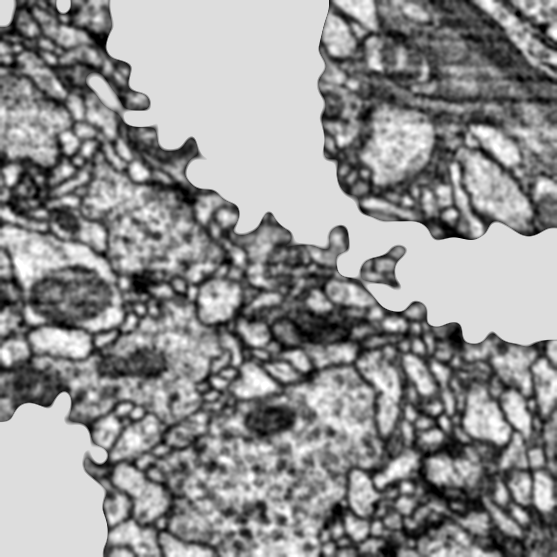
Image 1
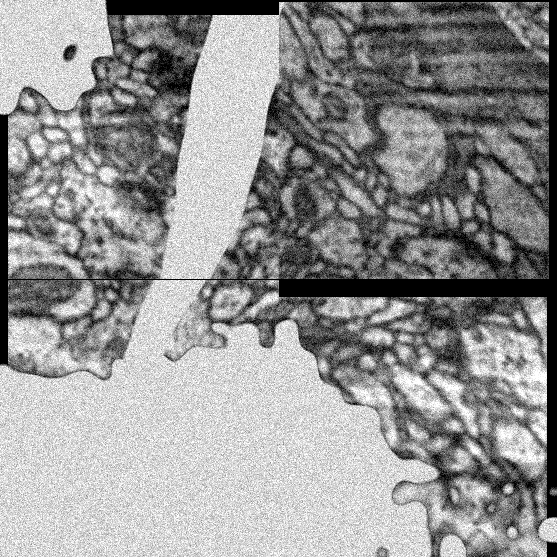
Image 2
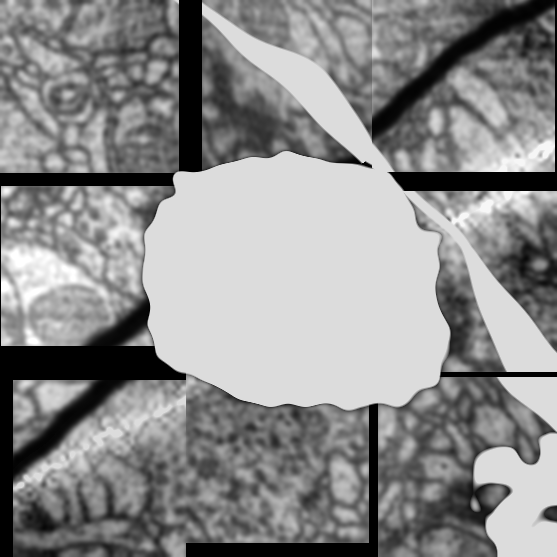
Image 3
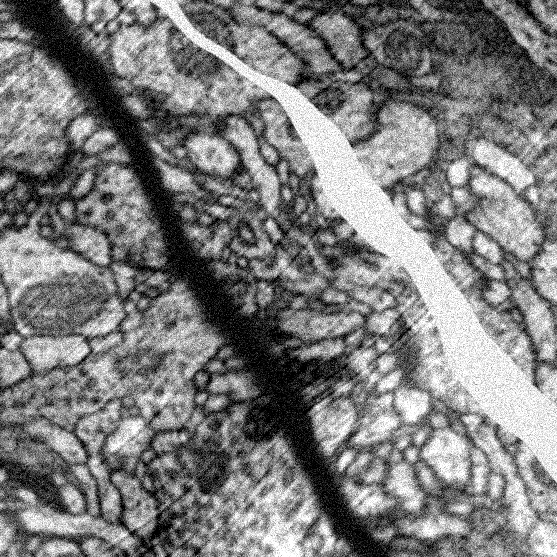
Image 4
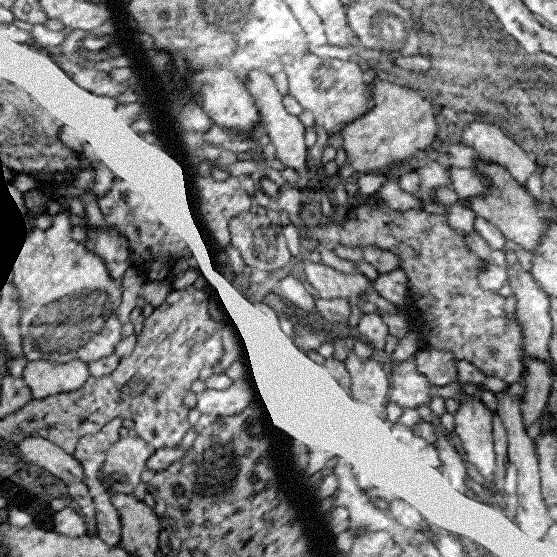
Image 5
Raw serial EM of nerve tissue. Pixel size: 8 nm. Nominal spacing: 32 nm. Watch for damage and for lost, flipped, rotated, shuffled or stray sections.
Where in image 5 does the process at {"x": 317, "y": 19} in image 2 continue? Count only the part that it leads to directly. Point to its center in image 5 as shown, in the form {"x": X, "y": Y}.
{"x": 332, "y": 12}

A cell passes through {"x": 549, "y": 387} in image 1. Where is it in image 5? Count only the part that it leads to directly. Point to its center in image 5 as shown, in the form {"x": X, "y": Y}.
{"x": 538, "y": 376}

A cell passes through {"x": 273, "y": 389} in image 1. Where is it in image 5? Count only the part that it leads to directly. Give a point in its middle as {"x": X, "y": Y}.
{"x": 226, "y": 403}

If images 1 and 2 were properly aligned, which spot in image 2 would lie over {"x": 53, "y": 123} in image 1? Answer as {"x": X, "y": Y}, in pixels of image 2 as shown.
{"x": 22, "y": 129}

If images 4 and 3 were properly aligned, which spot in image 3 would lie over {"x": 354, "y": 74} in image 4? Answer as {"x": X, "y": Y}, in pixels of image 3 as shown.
{"x": 371, "y": 85}

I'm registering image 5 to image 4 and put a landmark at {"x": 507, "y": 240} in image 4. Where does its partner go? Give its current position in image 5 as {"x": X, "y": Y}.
{"x": 508, "y": 227}

